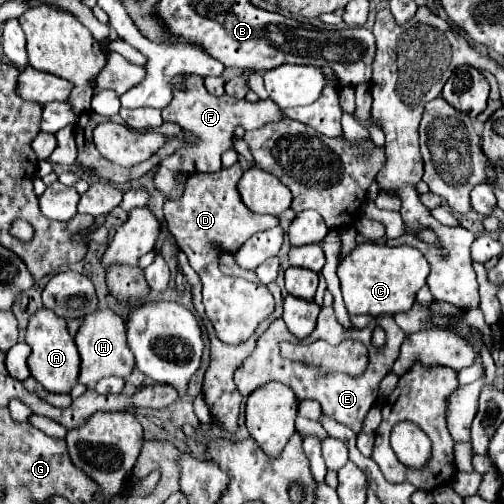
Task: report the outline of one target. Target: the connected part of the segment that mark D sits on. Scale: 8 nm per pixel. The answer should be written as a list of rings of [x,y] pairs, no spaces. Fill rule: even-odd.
[[[239,163],[223,167],[215,173],[191,175],[185,183],[185,191],[179,199],[165,201],[165,221],[169,233],[175,237],[179,249],[187,255],[191,267],[203,281],[203,305],[209,321],[213,323],[217,337],[223,343],[239,345],[247,341],[257,325],[273,313],[273,295],[265,285],[247,283],[239,277],[225,277],[219,271],[219,251],[239,249],[251,235],[277,227],[279,219],[273,215],[259,215],[249,211],[239,199],[235,183],[239,183],[243,169]],[[219,245],[219,247],[213,247]]]

